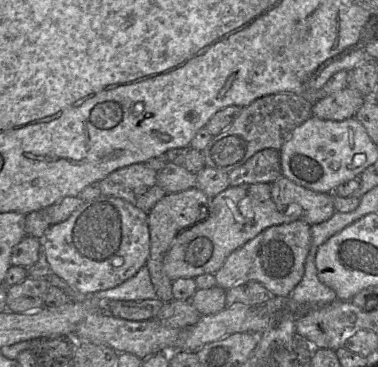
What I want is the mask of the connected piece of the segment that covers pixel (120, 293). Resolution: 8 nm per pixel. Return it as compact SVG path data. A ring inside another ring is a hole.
M147 266L140 268L134 276L116 287L98 291L92 295L84 295L83 297L95 297L96 299L120 301L135 301L157 298Z

